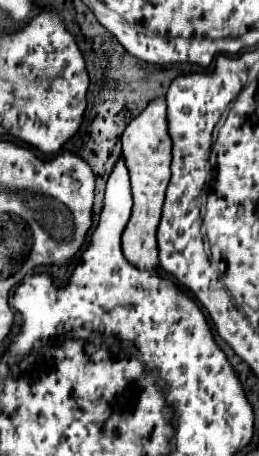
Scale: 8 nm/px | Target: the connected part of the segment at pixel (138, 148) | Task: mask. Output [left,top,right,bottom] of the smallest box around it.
[123,98,171,270]

